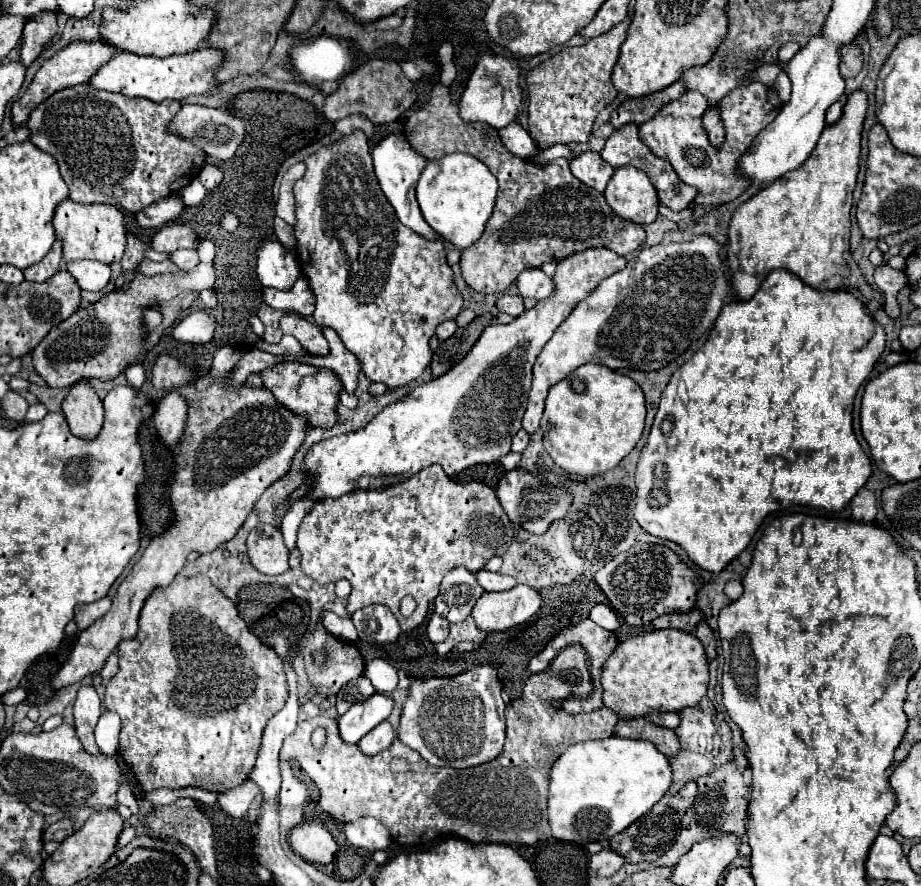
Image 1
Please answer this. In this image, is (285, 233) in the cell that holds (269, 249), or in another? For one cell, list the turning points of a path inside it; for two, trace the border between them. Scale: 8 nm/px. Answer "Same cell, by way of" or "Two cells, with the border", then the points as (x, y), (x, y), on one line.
Two cells, with the border (273, 236), (274, 238), (277, 238), (287, 248), (287, 251), (294, 252)

